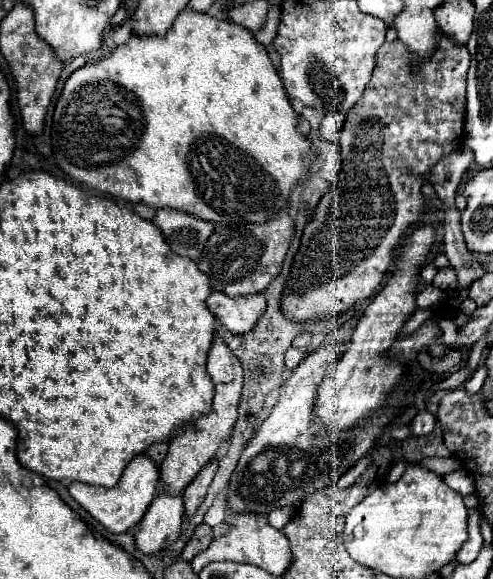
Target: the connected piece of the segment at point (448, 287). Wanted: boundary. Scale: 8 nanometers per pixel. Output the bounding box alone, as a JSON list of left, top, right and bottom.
[432,267,456,291]

